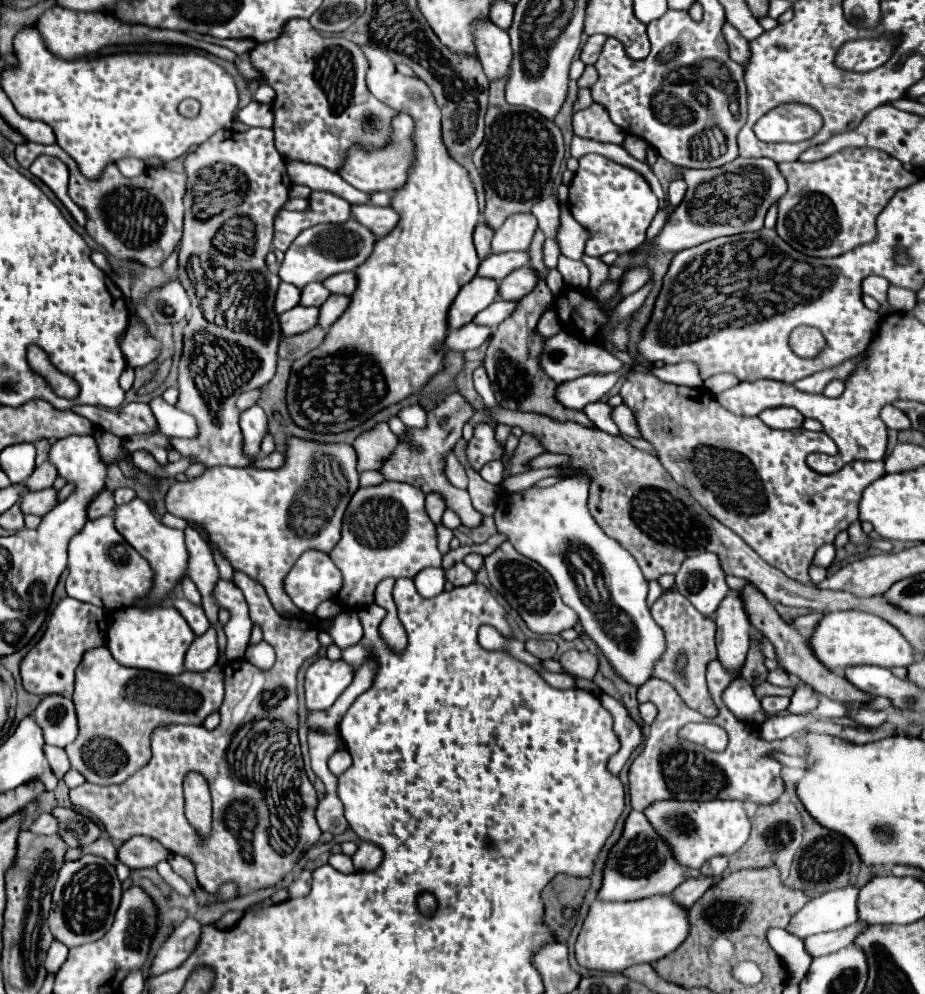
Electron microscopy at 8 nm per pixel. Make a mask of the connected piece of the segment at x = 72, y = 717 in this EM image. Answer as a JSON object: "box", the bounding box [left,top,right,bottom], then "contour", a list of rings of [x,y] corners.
{"box":[34,696,78,748],"contour":[[[46,696],[34,710],[44,740],[50,746],[66,748],[78,736],[78,720],[74,712],[72,698],[66,696]]]}

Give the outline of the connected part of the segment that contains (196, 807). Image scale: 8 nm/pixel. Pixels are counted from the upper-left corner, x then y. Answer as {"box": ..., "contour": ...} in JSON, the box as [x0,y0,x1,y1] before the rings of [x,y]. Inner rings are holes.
{"box":[183,772,212,836],"contour":[[[190,772],[183,783],[185,816],[194,824],[200,836],[208,836],[212,823],[212,800],[208,782],[196,772]]]}

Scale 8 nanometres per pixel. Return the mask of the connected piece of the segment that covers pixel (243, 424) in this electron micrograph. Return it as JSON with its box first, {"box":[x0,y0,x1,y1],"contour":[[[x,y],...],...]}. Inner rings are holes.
{"box":[240,404,268,458],"contour":[[[258,404],[244,410],[240,414],[240,428],[244,434],[244,452],[250,458],[258,458],[260,456],[260,442],[268,432],[268,422],[266,422],[264,410]]]}

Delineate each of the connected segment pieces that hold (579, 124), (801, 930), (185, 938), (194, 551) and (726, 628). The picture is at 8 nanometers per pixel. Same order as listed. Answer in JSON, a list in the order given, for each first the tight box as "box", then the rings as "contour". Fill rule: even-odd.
[{"box":[574,104,626,144],"contour":[[[592,104],[574,114],[574,134],[580,138],[612,142],[612,144],[622,144],[626,136],[622,128],[618,128],[610,120],[606,108],[602,108],[600,104]]]},{"box":[786,888,858,938],"contour":[[[838,888],[812,898],[798,914],[792,916],[786,930],[798,938],[806,938],[820,932],[838,930],[858,922],[858,888]]]},{"box":[148,916,202,978],"contour":[[[192,916],[178,924],[174,932],[168,936],[168,940],[162,944],[162,948],[156,952],[152,966],[148,968],[148,976],[154,978],[162,972],[178,968],[186,960],[186,956],[190,956],[190,952],[194,952],[194,948],[198,946],[200,928],[202,926]]]},{"box":[184,526,220,624],"contour":[[[188,526],[184,530],[186,534],[186,548],[188,548],[188,576],[198,586],[198,592],[202,594],[202,608],[212,624],[218,622],[218,602],[214,598],[214,586],[220,580],[218,578],[218,566],[214,564],[212,552],[208,544],[202,540],[202,536]]]},{"box":[714,590,752,678],"contour":[[[730,590],[726,594],[726,600],[722,600],[714,614],[714,622],[718,626],[716,632],[718,660],[734,678],[738,678],[740,666],[746,662],[752,630],[740,592]]]}]

